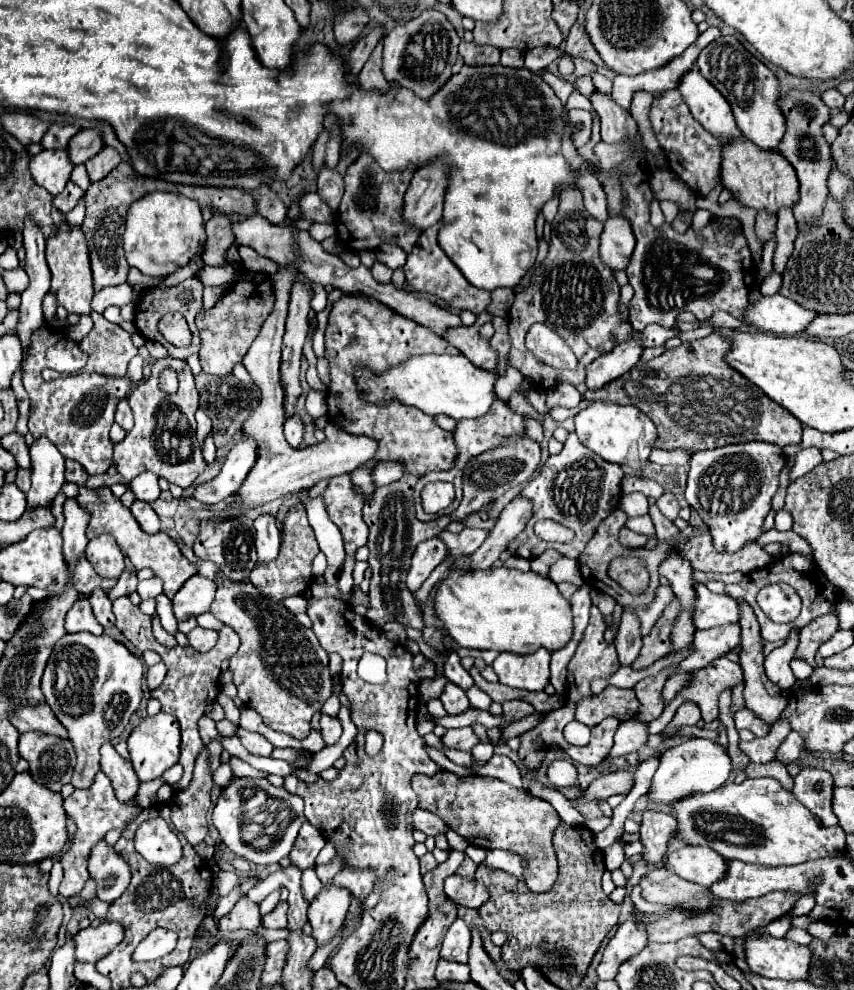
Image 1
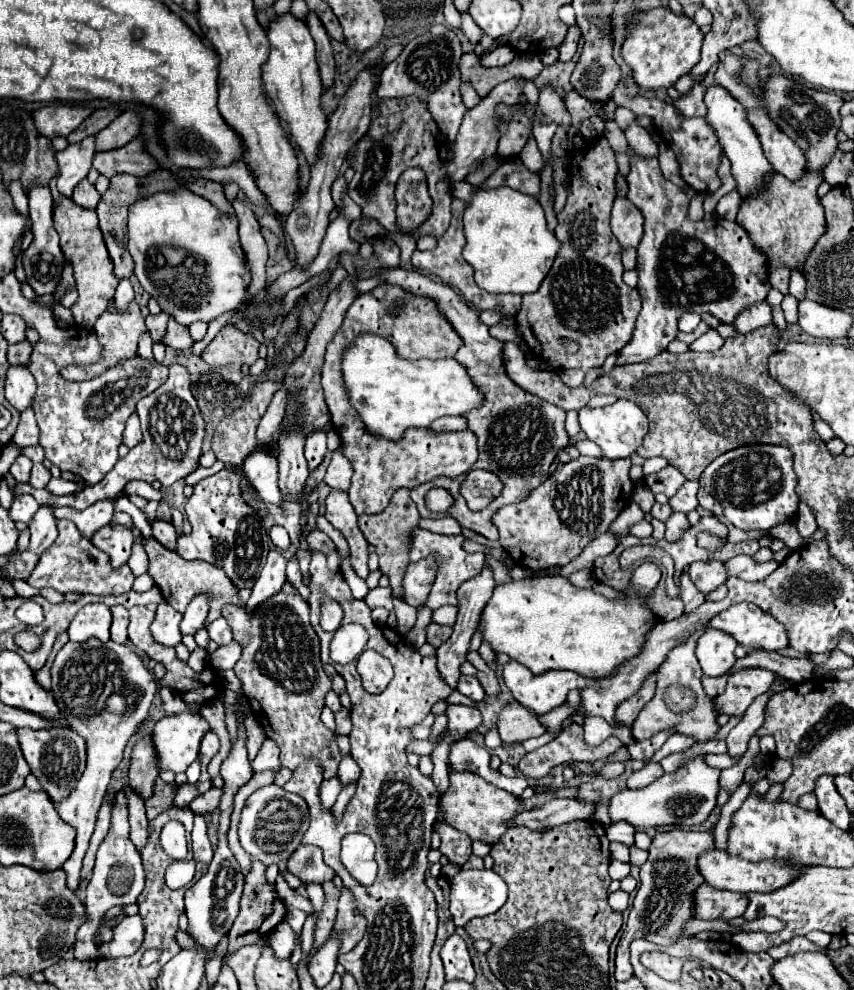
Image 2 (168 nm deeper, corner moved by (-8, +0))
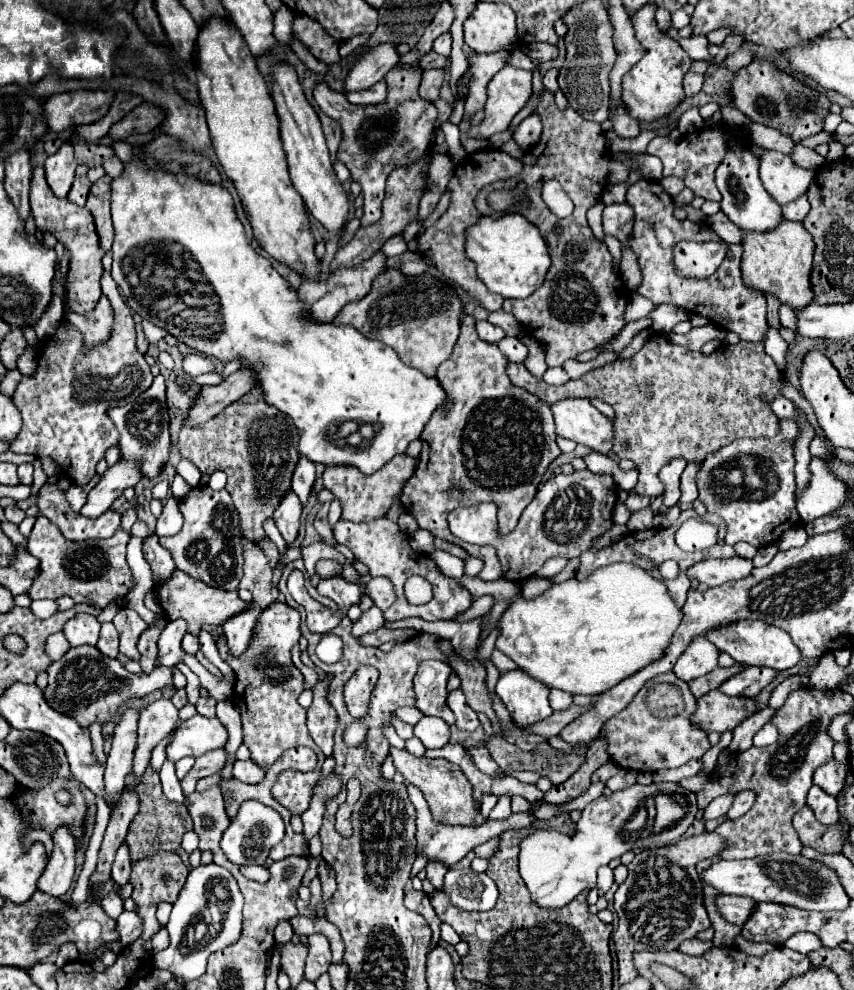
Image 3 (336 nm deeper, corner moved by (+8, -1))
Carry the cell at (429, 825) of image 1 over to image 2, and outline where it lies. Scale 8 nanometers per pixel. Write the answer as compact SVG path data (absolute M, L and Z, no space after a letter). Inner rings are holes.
M442 823L438 827L440 837L442 837L442 845L440 845L440 853L454 865L462 867L468 857L472 855L472 839L456 829L452 829L448 823Z

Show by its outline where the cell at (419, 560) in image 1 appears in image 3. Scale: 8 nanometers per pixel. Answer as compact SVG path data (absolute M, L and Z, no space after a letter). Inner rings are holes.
M380 576L380 578L372 578L366 586L366 594L374 600L374 604L384 612L386 608L390 608L396 602L396 592L394 586L388 578Z

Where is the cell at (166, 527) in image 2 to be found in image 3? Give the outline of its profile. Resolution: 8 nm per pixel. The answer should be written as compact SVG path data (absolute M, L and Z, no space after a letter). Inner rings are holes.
M156 534L144 538L144 556L146 556L148 564L152 566L152 574L154 574L156 584L166 580L172 574L172 570L176 568L170 552L158 542Z

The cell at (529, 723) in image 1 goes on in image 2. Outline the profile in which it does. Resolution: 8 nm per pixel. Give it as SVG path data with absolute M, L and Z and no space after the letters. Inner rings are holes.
M566 703L547 714L538 716L538 719L544 727L546 727L547 733L556 734L560 730L562 722L573 713L576 713L576 708L569 703Z

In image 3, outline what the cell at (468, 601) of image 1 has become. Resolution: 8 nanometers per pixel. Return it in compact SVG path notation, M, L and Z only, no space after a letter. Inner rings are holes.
M618 562L618 564L612 564L612 566L604 566L604 568L598 568L588 580L580 582L576 578L570 578L566 582L560 582L560 584L554 584L552 588L548 588L546 592L542 592L540 596L532 598L532 600L526 600L524 596L518 596L502 614L502 618L498 620L498 630L502 634L498 634L496 638L496 650L504 652L510 660L516 662L516 666L520 670L524 670L530 678L550 686L550 688L558 688L558 690L566 690L570 694L588 694L588 696L596 696L598 692L604 692L608 688L612 688L614 684L618 684L620 680L624 680L624 676L630 676L632 672L638 672L640 668L644 668L644 664L656 660L662 656L664 648L668 646L668 640L672 638L672 632L676 628L676 624L680 624L680 608L674 604L674 600L668 596L666 592L666 586L664 582L652 578L646 570L642 570L640 566L634 566L634 564L626 564L626 562ZM518 638L528 638L528 652L524 654L520 648L518 648Z

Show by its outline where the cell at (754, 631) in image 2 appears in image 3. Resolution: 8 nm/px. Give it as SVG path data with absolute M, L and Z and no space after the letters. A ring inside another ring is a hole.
M736 620L730 624L720 624L720 628L714 626L704 636L718 650L730 654L736 662L742 662L748 666L768 666L774 670L786 670L786 668L792 668L802 658L800 650L792 644L788 632L784 632L778 626L766 624L762 620Z

